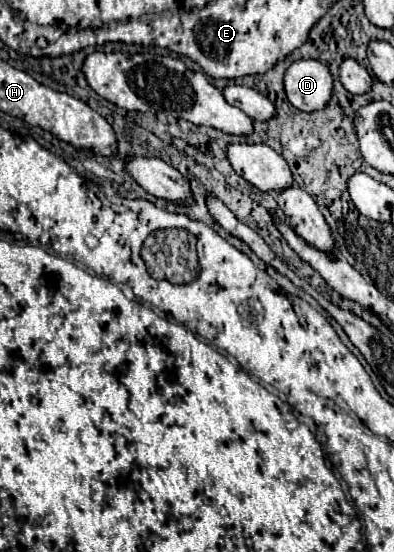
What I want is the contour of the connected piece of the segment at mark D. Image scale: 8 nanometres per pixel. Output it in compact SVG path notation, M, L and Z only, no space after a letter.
M299 59L285 73L285 93L299 111L325 109L333 93L333 77L323 63Z

